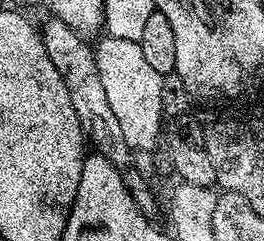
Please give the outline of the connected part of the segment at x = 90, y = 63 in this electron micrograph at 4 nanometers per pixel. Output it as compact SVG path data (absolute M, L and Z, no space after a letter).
M49 17L45 24L40 24L41 40L47 49L47 57L55 69L59 69L59 77L67 85L67 93L71 93L71 105L75 105L75 113L87 132L88 142L92 150L98 155L107 157L111 165L122 169L128 168L131 150L127 141L123 139L123 132L119 126L118 118L107 101L106 90L103 89L102 78L96 65L96 53L91 43L84 40L69 28L63 21Z

